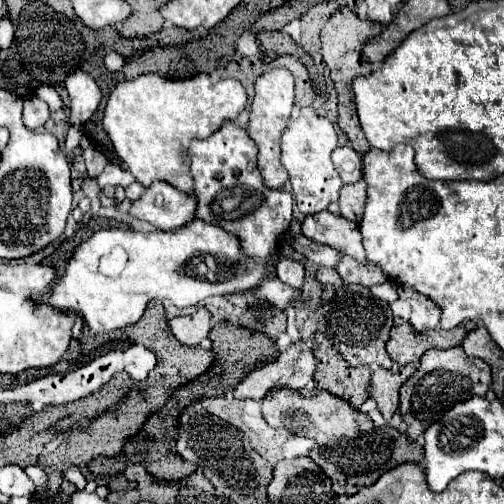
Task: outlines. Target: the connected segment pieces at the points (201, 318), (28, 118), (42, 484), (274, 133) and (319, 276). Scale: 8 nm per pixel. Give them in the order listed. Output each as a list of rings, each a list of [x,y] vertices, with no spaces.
[[[198,308],[190,316],[178,316],[168,322],[172,334],[178,342],[186,346],[198,346],[210,334],[210,312],[206,308]]]
[[[36,96],[24,100],[24,126],[28,130],[40,130],[48,118],[50,118],[50,110],[46,102],[42,102]]]
[[[28,466],[28,468],[24,468],[24,472],[30,476],[30,480],[36,484],[36,488],[38,490],[44,490],[46,488],[46,474],[44,474],[44,470],[40,468],[40,466]]]
[[[276,68],[258,76],[254,82],[254,100],[250,106],[250,120],[248,120],[248,134],[258,146],[258,170],[264,176],[266,186],[280,188],[288,180],[288,172],[280,162],[280,132],[286,128],[290,118],[290,110],[294,106],[294,78],[290,70]]]
[[[316,268],[316,280],[322,284],[322,286],[328,286],[328,284],[332,284],[334,288],[342,288],[344,286],[344,282],[342,282],[342,278],[338,276],[338,272],[334,270],[334,268]]]

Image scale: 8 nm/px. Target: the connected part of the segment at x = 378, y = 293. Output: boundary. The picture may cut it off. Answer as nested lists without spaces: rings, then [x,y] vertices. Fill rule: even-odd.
[[[390,281],[384,284],[374,285],[369,288],[369,291],[374,297],[388,303],[392,303],[395,299],[398,299],[397,287]]]

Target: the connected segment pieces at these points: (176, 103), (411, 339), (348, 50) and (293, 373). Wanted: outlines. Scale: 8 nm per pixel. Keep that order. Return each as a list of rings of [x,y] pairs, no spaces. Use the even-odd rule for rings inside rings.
[[[142,74],[110,90],[102,128],[112,140],[116,154],[142,186],[148,186],[152,180],[166,180],[190,194],[192,176],[186,164],[190,140],[208,138],[224,120],[234,120],[244,106],[246,92],[238,80],[212,82],[208,74],[188,80],[166,80],[158,74]]]
[[[396,320],[394,328],[390,330],[390,340],[386,344],[386,352],[400,366],[418,364],[426,350],[460,346],[462,338],[468,334],[470,328],[474,328],[474,322],[460,324],[452,330],[438,330],[436,328],[436,330],[416,332],[410,322]]]
[[[338,8],[338,12],[334,12],[330,16],[330,20],[324,24],[322,32],[320,32],[320,42],[322,42],[322,58],[326,62],[326,66],[330,68],[332,74],[332,82],[336,86],[338,92],[338,126],[346,132],[352,148],[358,154],[366,154],[370,150],[370,144],[364,140],[364,134],[360,130],[360,122],[356,116],[356,106],[354,106],[354,94],[352,94],[352,80],[360,74],[370,74],[372,68],[368,64],[368,60],[362,56],[362,46],[366,40],[370,40],[372,36],[382,32],[382,24],[374,24],[372,20],[362,20],[356,12],[352,12],[352,8]]]
[[[298,340],[290,344],[284,352],[280,352],[280,356],[274,362],[252,370],[234,388],[234,396],[262,400],[272,388],[278,386],[298,390],[312,380],[314,370],[316,370],[316,358],[312,350],[306,346],[304,340]]]

